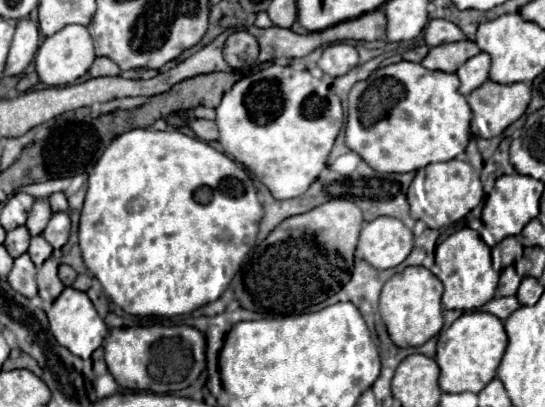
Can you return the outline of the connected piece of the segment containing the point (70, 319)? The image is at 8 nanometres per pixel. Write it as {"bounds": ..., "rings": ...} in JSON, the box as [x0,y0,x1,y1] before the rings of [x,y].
{"bounds":[47,288,108,360],"rings":[[[64,288],[64,292],[54,300],[50,312],[47,312],[47,318],[56,342],[84,360],[88,360],[92,356],[92,352],[102,346],[102,342],[108,334],[104,320],[98,316],[98,312],[92,306],[86,292],[80,292],[74,288]]]}

